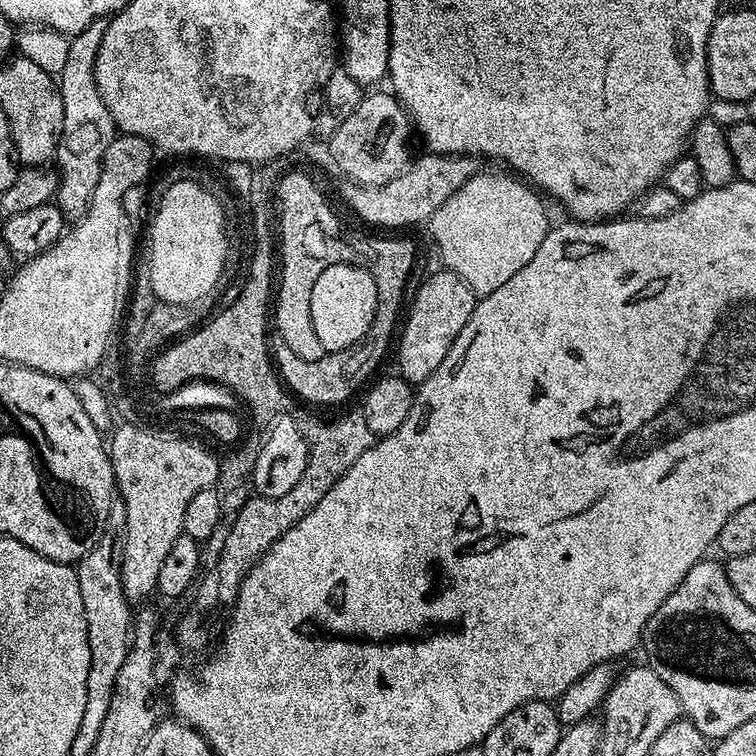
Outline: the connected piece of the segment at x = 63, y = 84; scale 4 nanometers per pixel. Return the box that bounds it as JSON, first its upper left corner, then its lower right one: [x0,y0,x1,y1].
[54,18,118,218]

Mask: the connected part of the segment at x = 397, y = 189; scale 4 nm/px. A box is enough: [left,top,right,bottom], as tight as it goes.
[344,151,482,229]

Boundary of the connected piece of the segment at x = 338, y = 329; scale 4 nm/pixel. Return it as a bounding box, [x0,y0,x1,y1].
[310,262,378,352]

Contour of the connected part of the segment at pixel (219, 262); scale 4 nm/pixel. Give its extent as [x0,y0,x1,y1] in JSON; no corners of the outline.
[148,180,230,304]

